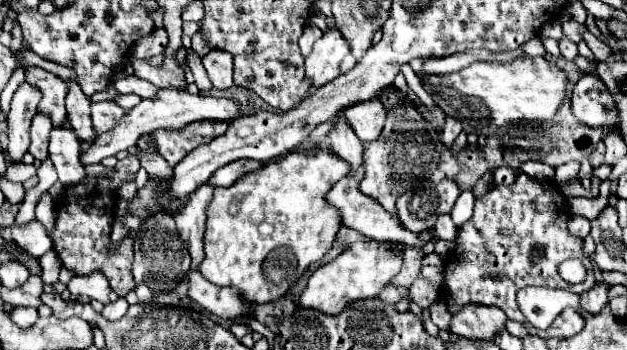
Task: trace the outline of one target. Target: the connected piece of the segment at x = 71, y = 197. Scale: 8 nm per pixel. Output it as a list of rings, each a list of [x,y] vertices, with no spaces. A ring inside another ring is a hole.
[[[128,156],[116,162],[112,178],[86,176],[82,182],[74,186],[66,186],[64,196],[56,200],[58,212],[56,212],[56,226],[52,232],[52,242],[54,242],[54,250],[58,252],[62,264],[78,276],[103,272],[110,282],[110,288],[122,298],[136,288],[136,284],[132,282],[132,274],[130,274],[132,258],[134,258],[134,250],[132,250],[134,234],[128,234],[120,242],[116,253],[110,252],[110,242],[112,242],[110,230],[112,230],[112,220],[114,220],[112,210],[116,210],[116,204],[118,204],[118,188],[124,182],[132,182],[138,170],[140,170],[138,158]]]

